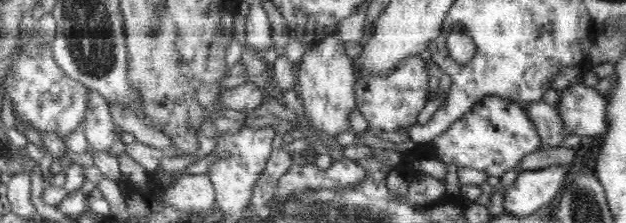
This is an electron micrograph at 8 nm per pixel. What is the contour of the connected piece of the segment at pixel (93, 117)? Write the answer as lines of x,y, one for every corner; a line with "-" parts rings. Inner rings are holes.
94,90
88,91
88,109
84,122
85,138
93,150
109,150
115,145
120,133
115,131
107,101

